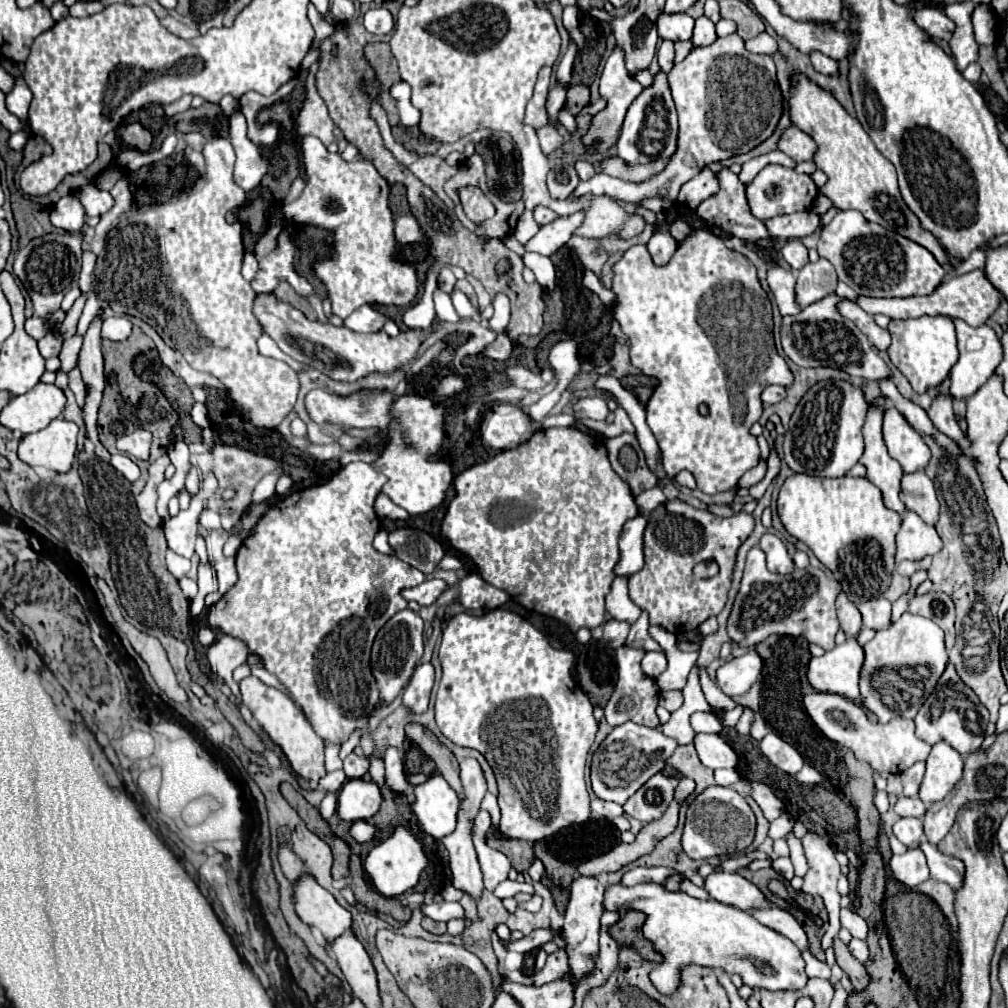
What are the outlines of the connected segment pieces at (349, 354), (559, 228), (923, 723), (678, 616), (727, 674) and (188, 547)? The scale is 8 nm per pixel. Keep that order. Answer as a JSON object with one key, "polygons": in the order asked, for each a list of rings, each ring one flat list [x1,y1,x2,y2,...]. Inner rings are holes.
{"polygons":[[[256,294,252,312,262,324,264,332,280,346,282,352,286,352,298,362,304,362,328,374,334,380,354,382,374,370,392,372,394,368,404,366,414,356,414,352,418,350,418,344,424,338,420,330,406,330,406,332,400,332,396,338,390,338,382,330,376,334,358,334,328,322,308,320,298,308,280,300,276,294]],[[584,210,574,212,570,216,564,216,564,218,558,216,550,224,542,226,538,230,538,234,524,244,524,248,530,250,530,252,550,256,570,240,570,236,576,232,576,228,580,228,582,222,584,222]],[[950,662,946,666,944,674,940,676,934,692,928,696,928,700,918,710,914,722,916,722,918,738,926,740,928,744,936,744,936,742,944,740,952,748,956,748,960,754,974,752,982,744,984,736,988,736,988,710,982,706,976,692,970,686,962,684,954,664,950,664]],[[668,500,648,516,644,532,644,568,630,576,630,600,646,610,650,624,662,626,672,634,696,630,710,616,718,616,728,600,736,552,754,530,754,518,748,512,738,512,728,518,714,516,708,510,692,508,680,500],[698,562,716,562,720,572,712,578,698,578,692,568]],[[750,650,744,656,732,658,730,662,722,664,716,670,716,684,726,696,734,698,744,694,758,680,760,670,762,658,754,650]],[[210,474,204,484,200,486,200,492,196,498,190,502,188,510,180,510,174,518,164,522,164,536,168,542,168,548,174,550,180,556,190,558,194,554,194,542,196,542,196,518,200,516,206,498,214,492,216,488,216,478]]]}

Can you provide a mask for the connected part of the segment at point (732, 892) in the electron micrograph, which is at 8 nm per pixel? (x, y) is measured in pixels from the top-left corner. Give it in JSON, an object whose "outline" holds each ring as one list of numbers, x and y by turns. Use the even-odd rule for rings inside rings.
{"outline":[[712,872,706,878,704,890,712,900,734,906,742,912,754,912,768,906,768,900,760,892,760,888,736,872]]}

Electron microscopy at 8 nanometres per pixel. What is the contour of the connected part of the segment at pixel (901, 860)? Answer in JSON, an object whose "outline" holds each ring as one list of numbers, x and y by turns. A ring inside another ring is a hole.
{"outline":[[918,848,908,850,900,856,892,856,890,868,892,868,894,878,908,888,916,888,920,882,928,880,928,876,930,876,926,858,924,858,922,850,918,850]]}

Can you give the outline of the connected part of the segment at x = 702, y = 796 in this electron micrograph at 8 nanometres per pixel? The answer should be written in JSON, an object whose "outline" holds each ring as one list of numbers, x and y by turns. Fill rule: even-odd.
{"outline":[[710,786,700,792,688,806,686,824,682,834,684,852,692,860,712,858,712,856,728,856,734,852,746,850,754,840,756,818,744,796,740,796,730,786]]}

